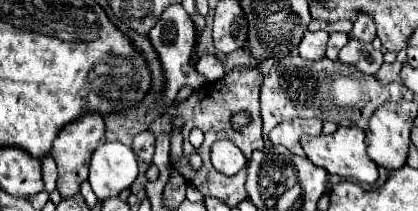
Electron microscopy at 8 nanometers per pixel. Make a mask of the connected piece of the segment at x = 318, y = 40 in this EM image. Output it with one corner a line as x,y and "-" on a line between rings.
320,30
320,32
306,32
298,44
298,52
302,58
308,60
318,60
320,56
324,56
326,50
326,40
328,40
328,32

